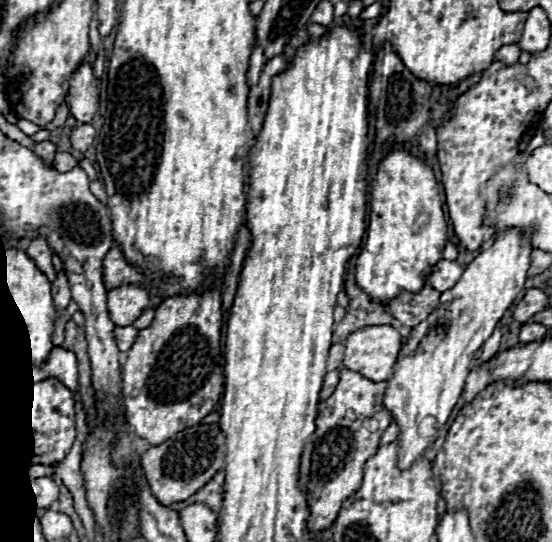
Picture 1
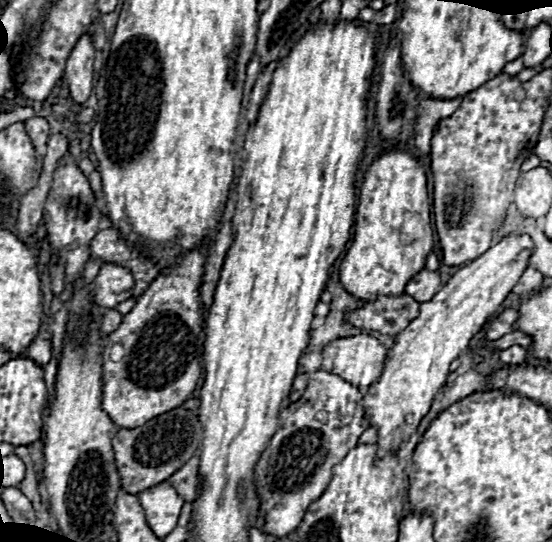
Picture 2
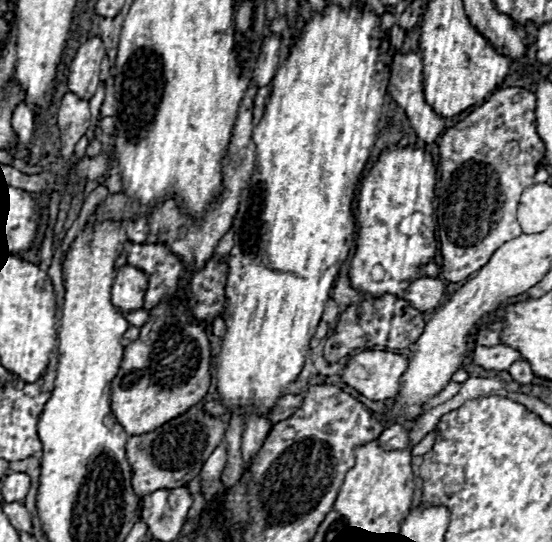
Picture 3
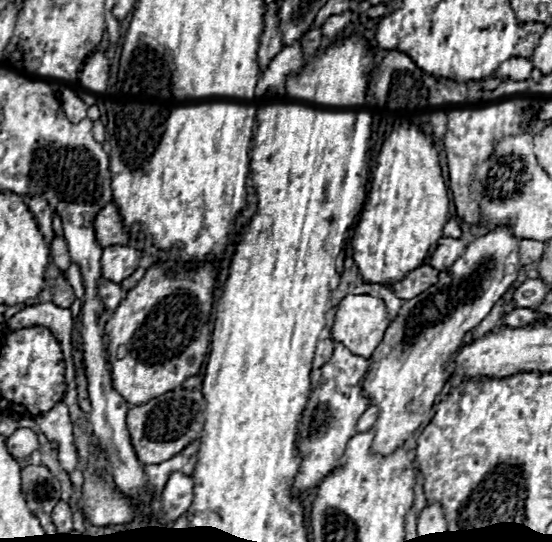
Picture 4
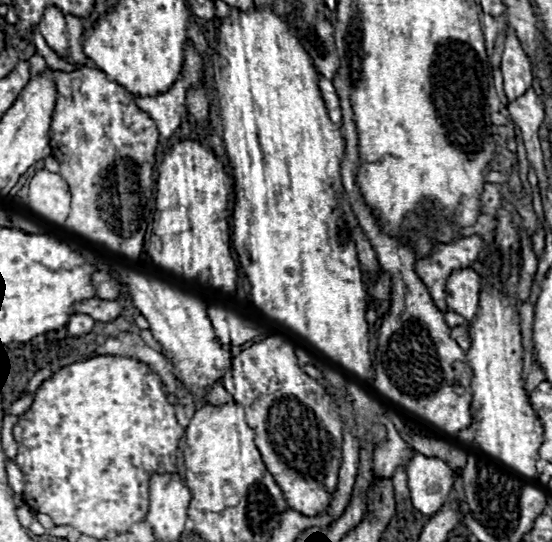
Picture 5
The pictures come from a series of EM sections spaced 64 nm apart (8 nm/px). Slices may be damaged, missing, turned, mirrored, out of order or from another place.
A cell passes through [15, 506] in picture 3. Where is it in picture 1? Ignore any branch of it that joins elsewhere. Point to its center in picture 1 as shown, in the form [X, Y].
[62, 537]

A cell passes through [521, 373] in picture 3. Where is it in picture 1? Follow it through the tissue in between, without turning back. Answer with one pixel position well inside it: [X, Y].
[532, 332]

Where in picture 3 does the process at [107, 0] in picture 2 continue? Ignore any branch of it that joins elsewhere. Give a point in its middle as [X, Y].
[111, 2]

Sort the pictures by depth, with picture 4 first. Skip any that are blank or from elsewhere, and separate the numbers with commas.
4, 1, 2, 5, 3

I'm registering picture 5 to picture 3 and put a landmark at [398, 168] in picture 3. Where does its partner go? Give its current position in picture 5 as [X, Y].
[197, 156]

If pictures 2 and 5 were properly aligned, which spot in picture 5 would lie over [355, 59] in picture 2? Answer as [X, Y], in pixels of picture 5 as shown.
[237, 57]

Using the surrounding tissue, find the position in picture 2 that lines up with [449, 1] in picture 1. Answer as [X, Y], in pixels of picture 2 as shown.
[455, 13]

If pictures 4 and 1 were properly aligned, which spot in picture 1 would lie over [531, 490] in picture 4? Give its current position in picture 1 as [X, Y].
[551, 499]

